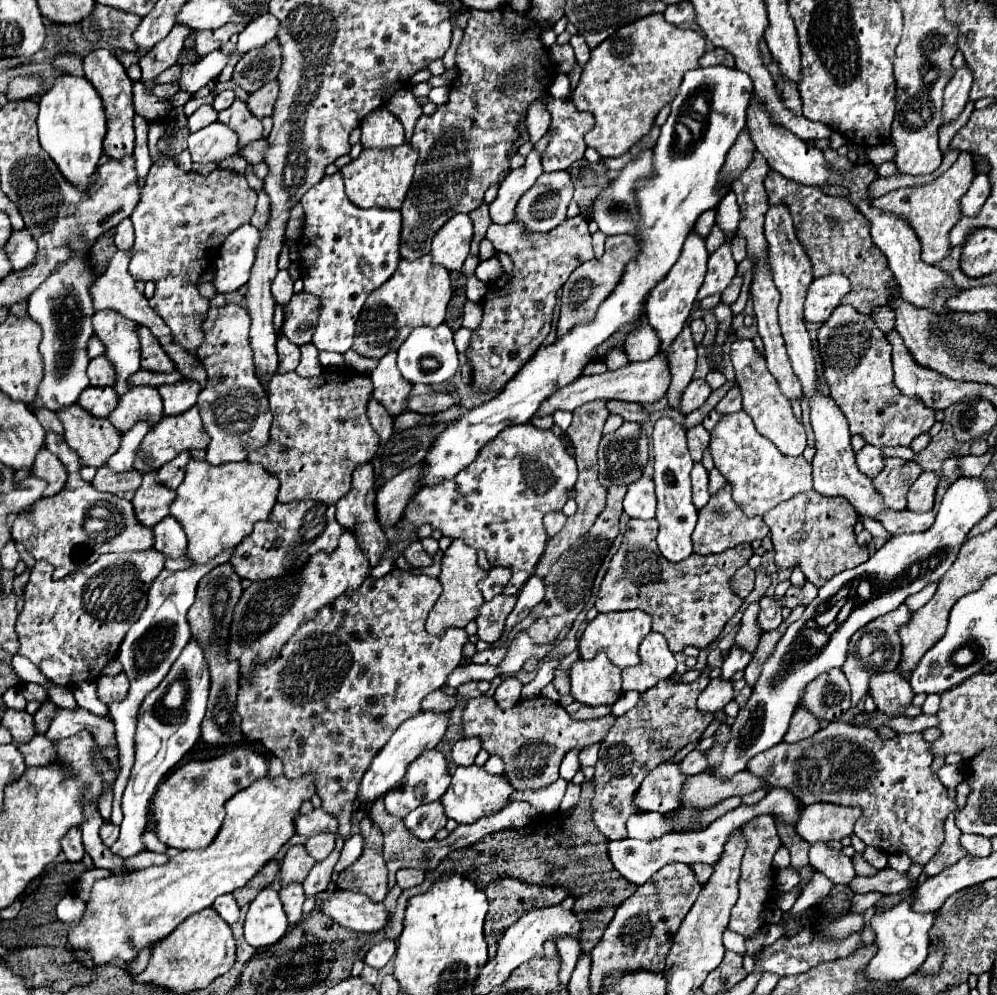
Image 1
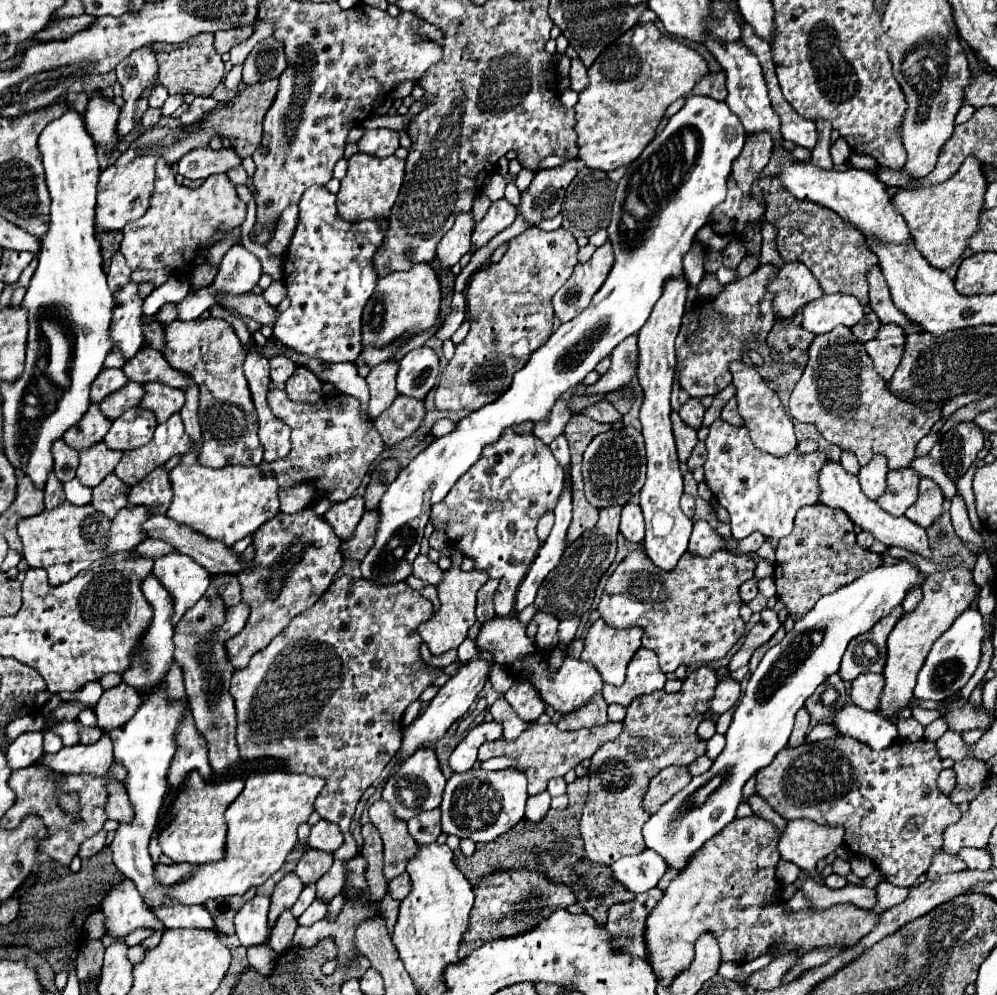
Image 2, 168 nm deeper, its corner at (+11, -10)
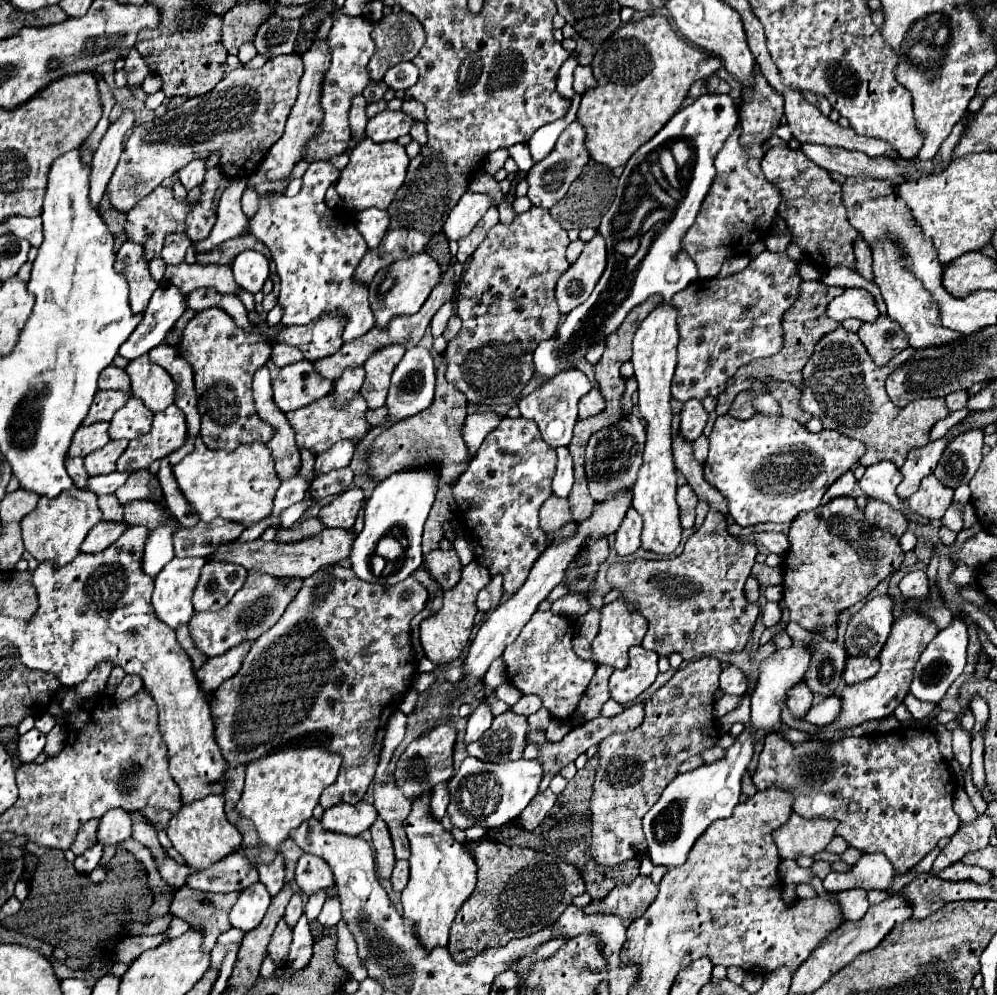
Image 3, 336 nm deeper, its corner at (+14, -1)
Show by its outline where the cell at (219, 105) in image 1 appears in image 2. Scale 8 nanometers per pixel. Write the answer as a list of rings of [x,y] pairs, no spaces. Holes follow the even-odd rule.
[[[195,98],[191,104],[189,104],[189,108],[181,114],[181,124],[193,124],[195,120],[199,120],[199,118],[203,118],[203,116],[207,116],[209,114],[209,110],[211,108],[215,108],[217,106],[217,100],[215,98]]]

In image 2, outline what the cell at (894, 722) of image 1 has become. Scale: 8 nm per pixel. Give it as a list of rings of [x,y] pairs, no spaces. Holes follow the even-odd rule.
[[[939,718],[939,720],[935,720],[933,724],[929,724],[925,728],[925,740],[937,742],[945,732],[947,732],[947,722],[943,722],[943,718]]]

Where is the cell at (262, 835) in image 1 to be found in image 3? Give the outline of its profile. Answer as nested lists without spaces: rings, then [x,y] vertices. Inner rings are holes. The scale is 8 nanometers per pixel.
[[[324,747],[308,749],[286,749],[256,759],[246,765],[246,785],[240,801],[236,803],[236,813],[242,819],[250,819],[258,831],[258,847],[238,847],[238,855],[244,855],[250,863],[270,863],[280,845],[288,839],[288,833],[302,821],[312,817],[312,809],[318,805],[324,787],[332,785],[338,777],[340,757],[330,755]]]

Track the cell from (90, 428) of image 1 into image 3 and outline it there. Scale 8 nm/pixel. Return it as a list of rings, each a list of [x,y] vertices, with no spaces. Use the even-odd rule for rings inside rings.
[[[110,441],[100,451],[94,451],[92,455],[84,457],[84,467],[88,475],[106,475],[116,469],[118,457],[124,453],[128,441]]]

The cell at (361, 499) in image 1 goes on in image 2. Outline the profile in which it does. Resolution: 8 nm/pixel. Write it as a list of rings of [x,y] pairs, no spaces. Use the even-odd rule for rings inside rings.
[[[353,496],[347,502],[333,504],[331,510],[327,510],[323,518],[333,526],[335,534],[341,540],[347,540],[347,538],[353,536],[359,520],[363,516],[363,512],[365,512],[365,508],[363,508],[363,496]]]

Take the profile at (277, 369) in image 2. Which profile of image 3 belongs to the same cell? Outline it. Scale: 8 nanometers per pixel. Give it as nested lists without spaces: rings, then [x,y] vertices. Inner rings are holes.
[[[272,345],[272,355],[270,355],[270,361],[276,365],[276,367],[286,367],[286,365],[292,365],[296,361],[302,359],[302,353],[300,349],[296,347],[290,347],[290,345]]]

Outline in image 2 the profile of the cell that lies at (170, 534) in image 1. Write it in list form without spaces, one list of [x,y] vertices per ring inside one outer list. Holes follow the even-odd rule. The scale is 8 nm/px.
[[[179,552],[155,560],[153,574],[159,578],[163,588],[173,598],[173,618],[171,618],[173,626],[177,626],[183,614],[191,608],[187,606],[187,602],[191,602],[191,596],[193,596],[193,604],[199,602],[211,582],[211,574],[203,570],[201,564]]]

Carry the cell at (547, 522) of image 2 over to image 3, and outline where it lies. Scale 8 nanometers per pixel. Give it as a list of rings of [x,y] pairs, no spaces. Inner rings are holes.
[[[552,495],[540,509],[540,529],[546,531],[546,535],[552,535],[550,531],[556,531],[568,521],[572,521],[568,511],[568,499],[558,499]]]

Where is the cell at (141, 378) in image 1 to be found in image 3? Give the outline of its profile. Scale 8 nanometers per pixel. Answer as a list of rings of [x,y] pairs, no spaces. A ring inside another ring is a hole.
[[[98,391],[94,395],[92,407],[84,419],[84,425],[96,423],[96,421],[110,421],[114,411],[118,411],[120,407],[124,407],[126,399],[130,397],[130,393],[126,391]]]

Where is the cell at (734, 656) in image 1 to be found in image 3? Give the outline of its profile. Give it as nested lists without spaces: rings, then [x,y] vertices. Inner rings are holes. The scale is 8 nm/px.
[[[766,603],[766,607],[762,609],[762,615],[760,615],[760,619],[762,619],[764,627],[776,625],[776,623],[780,621],[780,617],[782,617],[782,611],[780,611],[778,603]]]

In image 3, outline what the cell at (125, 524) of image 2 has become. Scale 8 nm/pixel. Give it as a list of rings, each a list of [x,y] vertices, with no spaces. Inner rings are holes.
[[[100,521],[90,533],[88,537],[84,539],[82,543],[82,551],[84,553],[100,553],[104,551],[106,547],[110,547],[124,531],[128,529],[128,525],[124,521],[120,523],[106,523],[106,521]]]

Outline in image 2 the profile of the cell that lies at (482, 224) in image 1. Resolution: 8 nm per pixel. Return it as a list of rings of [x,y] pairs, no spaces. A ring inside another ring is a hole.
[[[479,194],[473,202],[473,214],[475,214],[475,220],[479,222],[485,214],[487,214],[487,208],[491,206],[491,200],[485,196],[485,194]]]

